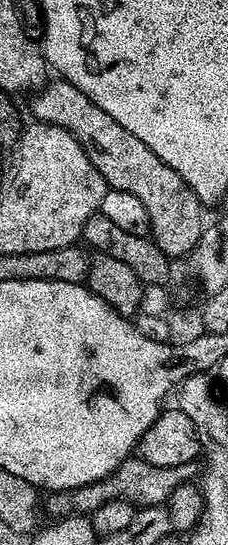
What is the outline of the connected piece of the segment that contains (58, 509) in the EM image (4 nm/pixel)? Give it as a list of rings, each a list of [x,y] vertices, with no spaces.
[[[131,456],[113,474],[103,480],[95,480],[91,484],[83,484],[77,490],[59,490],[44,499],[43,510],[50,519],[68,518],[70,514],[92,515],[95,508],[103,508],[111,500],[127,500],[134,508],[147,506],[165,506],[169,501],[171,492],[179,488],[179,484],[193,482],[198,477],[199,466],[197,462],[179,464],[171,468],[163,468],[159,464],[147,464],[140,456]]]

